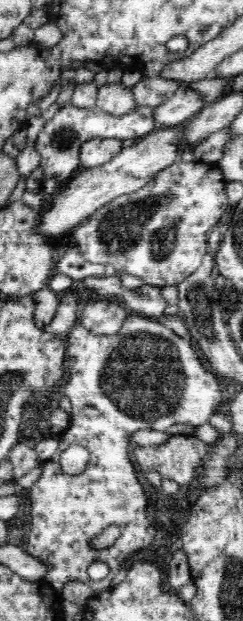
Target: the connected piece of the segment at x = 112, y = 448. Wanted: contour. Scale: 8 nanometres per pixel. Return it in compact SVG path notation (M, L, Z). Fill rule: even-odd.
M67 291L61 295L59 303L55 312L55 315L45 323L42 323L44 330L47 332L47 325L49 329L61 329L61 331L69 331L63 336L65 339L65 357L66 357L66 373L69 372L69 380L67 374L67 385L63 388L64 395L69 397L69 401L72 405L70 424L65 429L65 433L62 435L62 440L58 443L58 450L51 459L43 461L42 473L37 481L28 489L29 497L31 500L31 528L29 529L29 539L27 539L27 554L41 560L47 564L47 573L44 575L44 581L50 585L52 589L55 589L60 594L63 591L63 584L69 583L69 581L81 581L85 583L91 583L87 569L91 563L95 561L103 561L109 566L109 573L102 581L99 581L94 585L96 591L102 591L103 589L109 589L112 583L112 579L119 578L117 576L119 570L129 563L130 556L141 547L147 547L153 538L155 537L156 529L151 527L151 521L145 516L145 508L147 507L147 498L145 498L145 491L139 480L137 480L137 471L129 458L129 437L135 433L138 429L155 429L159 431L166 431L171 425L175 423L185 423L192 426L200 426L209 422L209 419L217 413L217 407L219 403L226 399L226 392L224 390L224 383L219 377L214 375L213 372L205 370L201 361L198 358L198 350L196 346L187 338L175 334L173 330L167 328L161 321L155 320L154 318L141 317L139 314L129 313L125 318L123 325L119 328L116 334L111 335L97 335L89 332L87 329L80 324L77 324L74 329L71 329L71 323L73 323L73 294L71 291ZM70 445L82 445L87 448L89 452L89 461L87 463L87 469L81 473L81 475L69 475L62 470L60 464L60 455ZM110 525L119 526L121 535L115 540L112 546L105 549L93 549L91 547L91 541L93 537L97 537L103 529L107 529Z

